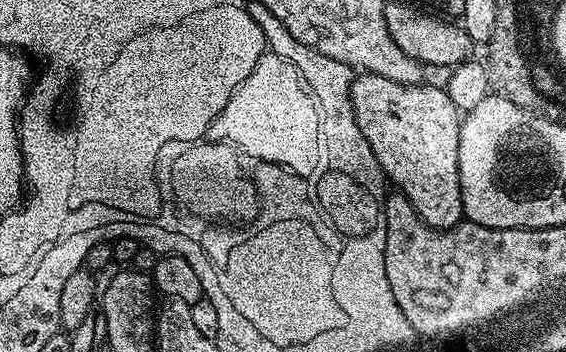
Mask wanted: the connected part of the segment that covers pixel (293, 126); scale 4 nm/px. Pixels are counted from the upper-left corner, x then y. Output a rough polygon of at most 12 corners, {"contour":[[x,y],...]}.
{"contour":[[266,52],[207,141],[300,174],[320,162],[311,90]]}

